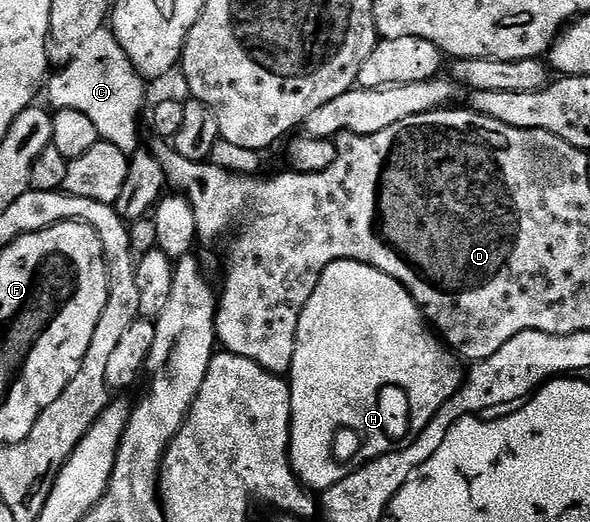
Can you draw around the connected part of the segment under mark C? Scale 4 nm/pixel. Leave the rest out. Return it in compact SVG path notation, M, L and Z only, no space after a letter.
M101 29L94 33L85 43L79 44L75 48L76 56L61 69L53 74L46 83L46 95L53 103L56 111L62 109L78 109L78 113L83 113L85 117L90 117L90 122L98 128L101 140L110 145L118 145L122 153L133 156L141 150L140 143L140 114L144 111L144 86L145 80L136 71L136 67L126 57L120 42L116 40L116 35L110 29Z

